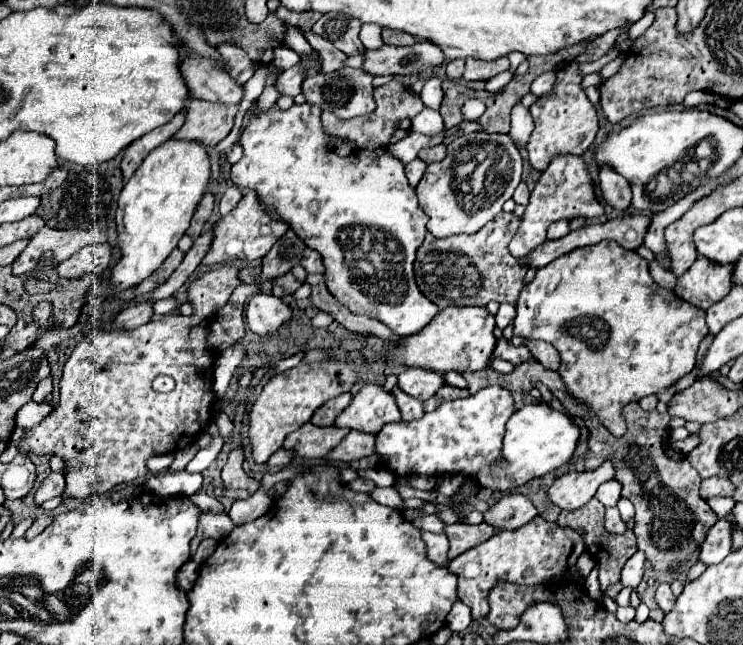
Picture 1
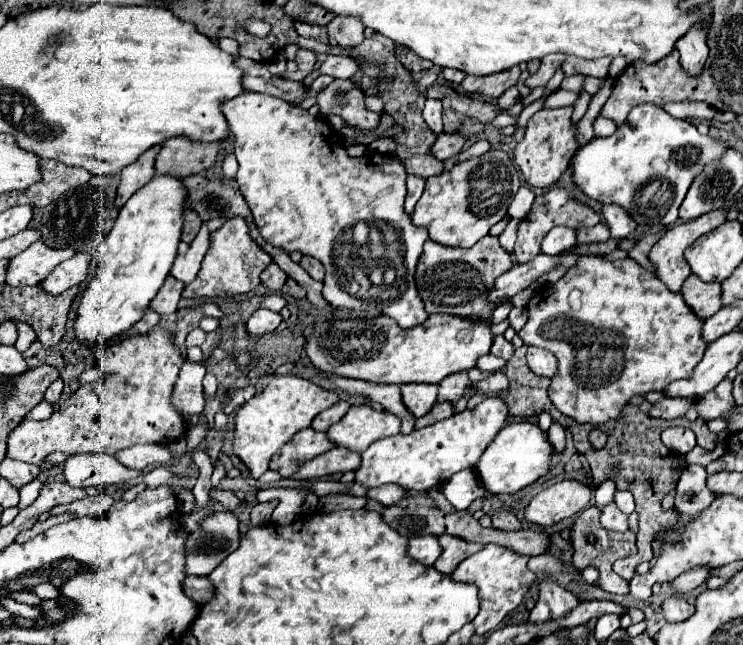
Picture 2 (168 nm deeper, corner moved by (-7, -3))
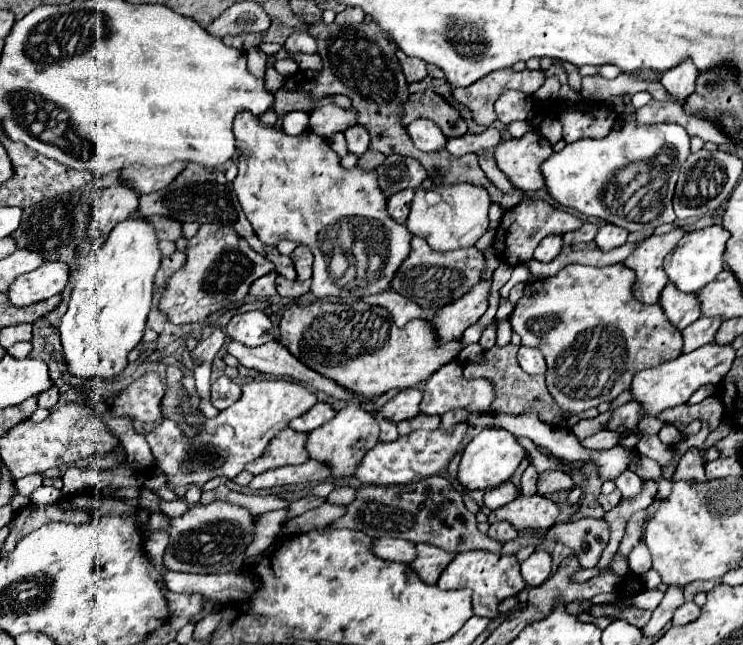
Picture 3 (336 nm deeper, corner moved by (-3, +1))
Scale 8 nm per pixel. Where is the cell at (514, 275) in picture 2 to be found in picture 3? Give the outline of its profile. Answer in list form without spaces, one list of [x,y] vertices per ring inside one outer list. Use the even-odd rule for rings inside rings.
[[[481,280],[467,296],[455,300],[455,304],[447,304],[437,312],[433,326],[441,336],[441,342],[451,338],[461,338],[465,328],[475,324],[489,308],[489,292],[491,280]]]

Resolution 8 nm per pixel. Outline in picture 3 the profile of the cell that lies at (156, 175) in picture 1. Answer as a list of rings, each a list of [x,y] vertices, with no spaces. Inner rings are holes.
[[[133,212],[109,232],[95,262],[85,272],[79,272],[69,310],[59,326],[67,370],[73,376],[107,380],[127,366],[127,354],[143,338],[153,300],[153,280],[161,260],[163,252],[159,250],[157,230],[139,212]]]

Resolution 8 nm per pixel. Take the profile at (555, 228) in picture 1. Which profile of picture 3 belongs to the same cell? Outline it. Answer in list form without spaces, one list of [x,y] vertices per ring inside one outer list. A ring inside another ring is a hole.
[[[551,234],[541,240],[541,244],[535,248],[533,258],[539,262],[551,262],[563,248],[563,236],[561,234]]]

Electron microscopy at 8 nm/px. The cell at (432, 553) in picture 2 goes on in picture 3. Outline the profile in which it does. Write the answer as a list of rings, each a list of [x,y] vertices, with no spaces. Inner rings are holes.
[[[377,538],[373,552],[383,560],[393,560],[403,564],[411,564],[417,558],[415,542],[399,540],[399,538]]]

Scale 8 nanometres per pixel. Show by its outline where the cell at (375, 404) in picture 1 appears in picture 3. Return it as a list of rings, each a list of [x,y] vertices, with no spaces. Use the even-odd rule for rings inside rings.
[[[349,404],[341,408],[333,420],[309,432],[307,450],[309,458],[329,464],[335,478],[347,478],[355,470],[355,464],[359,464],[359,460],[363,458],[363,452],[367,452],[367,448],[373,448],[377,442],[379,442],[379,422],[373,416],[373,412],[363,410],[359,404]]]

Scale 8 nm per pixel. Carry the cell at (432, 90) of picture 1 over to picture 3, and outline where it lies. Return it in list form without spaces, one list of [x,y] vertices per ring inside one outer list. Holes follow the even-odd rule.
[[[417,118],[417,120],[413,120],[413,122],[409,124],[407,132],[411,134],[415,146],[417,146],[419,150],[423,150],[423,152],[439,150],[439,148],[443,148],[445,142],[447,142],[447,138],[443,136],[441,128],[439,128],[433,120],[429,120],[429,118]]]

